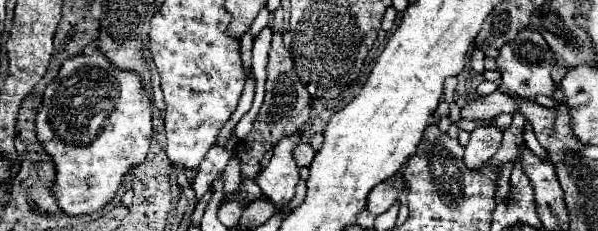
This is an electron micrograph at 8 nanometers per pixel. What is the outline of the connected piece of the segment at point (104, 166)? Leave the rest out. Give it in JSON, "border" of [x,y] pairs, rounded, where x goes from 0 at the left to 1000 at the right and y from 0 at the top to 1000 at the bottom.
{"border":[[[157,221],[154,238],[127,238],[104,273],[97,333],[77,377],[70,472],[60,498],[60,576],[64,610],[94,706],[87,827],[97,853],[100,905],[114,931],[154,922],[187,861],[217,723],[241,697],[254,602],[254,455],[227,316],[201,307],[181,273],[167,221]]]}

